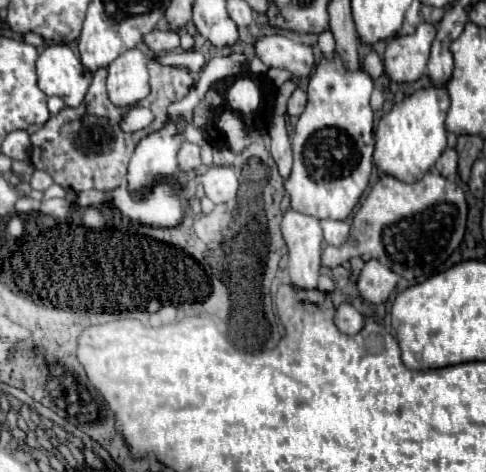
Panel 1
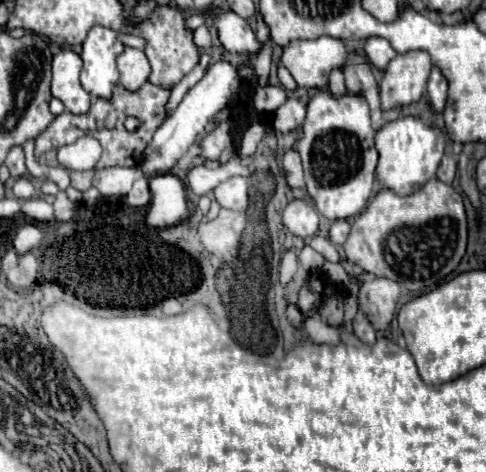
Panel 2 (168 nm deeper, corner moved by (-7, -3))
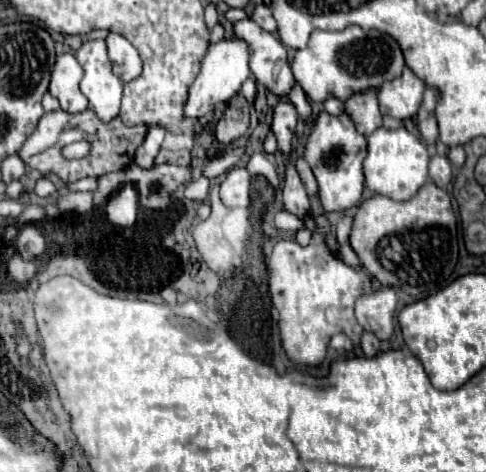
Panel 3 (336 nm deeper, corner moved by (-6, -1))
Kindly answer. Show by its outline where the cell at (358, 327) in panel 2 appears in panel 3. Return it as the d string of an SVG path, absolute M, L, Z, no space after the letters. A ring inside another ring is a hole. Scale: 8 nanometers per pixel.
M363 333L361 337L361 349L367 357L375 357L381 351L381 341L373 333Z

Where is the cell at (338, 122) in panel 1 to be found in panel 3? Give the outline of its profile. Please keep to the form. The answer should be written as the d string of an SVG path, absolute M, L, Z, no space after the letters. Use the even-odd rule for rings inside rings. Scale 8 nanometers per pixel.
M323 111L317 121L311 125L311 135L305 147L305 159L311 165L317 183L319 183L319 199L325 213L345 211L355 207L363 193L363 159L367 155L367 141L361 133L357 133L355 123L347 113L329 115Z

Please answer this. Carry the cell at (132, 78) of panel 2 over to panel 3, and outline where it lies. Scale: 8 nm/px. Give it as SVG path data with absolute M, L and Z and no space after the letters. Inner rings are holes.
M109 33L107 39L109 59L113 63L113 73L123 81L129 83L141 75L141 57L137 49L119 33Z

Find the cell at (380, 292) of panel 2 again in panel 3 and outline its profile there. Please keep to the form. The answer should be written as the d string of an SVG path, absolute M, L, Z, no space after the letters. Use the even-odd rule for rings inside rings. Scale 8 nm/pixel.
M391 287L363 295L355 303L355 317L365 331L375 333L381 341L393 335L393 319L397 311L397 295Z

